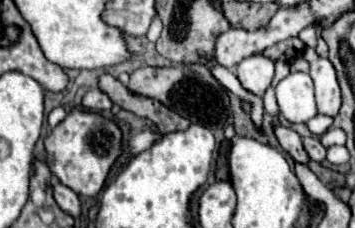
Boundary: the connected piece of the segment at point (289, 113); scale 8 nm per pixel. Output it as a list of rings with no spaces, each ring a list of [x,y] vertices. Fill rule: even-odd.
[[[289,73],[277,85],[277,103],[289,123],[307,123],[317,115],[313,81],[309,73]]]

